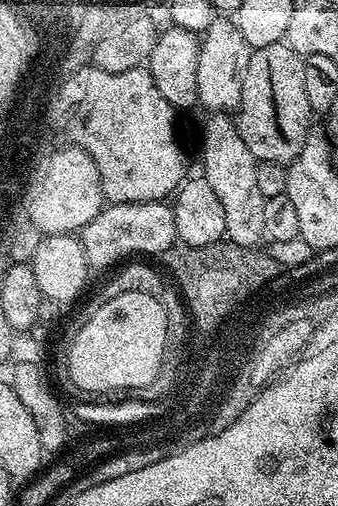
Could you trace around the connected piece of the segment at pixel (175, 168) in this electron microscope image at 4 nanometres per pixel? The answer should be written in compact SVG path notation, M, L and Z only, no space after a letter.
M93 66L78 68L66 84L66 92L58 100L58 124L66 128L70 140L85 144L85 149L96 162L102 179L103 197L111 204L139 204L153 200L165 201L173 197L183 180L187 179L186 156L178 145L174 129L176 109L156 90L149 67L143 66L112 74Z

